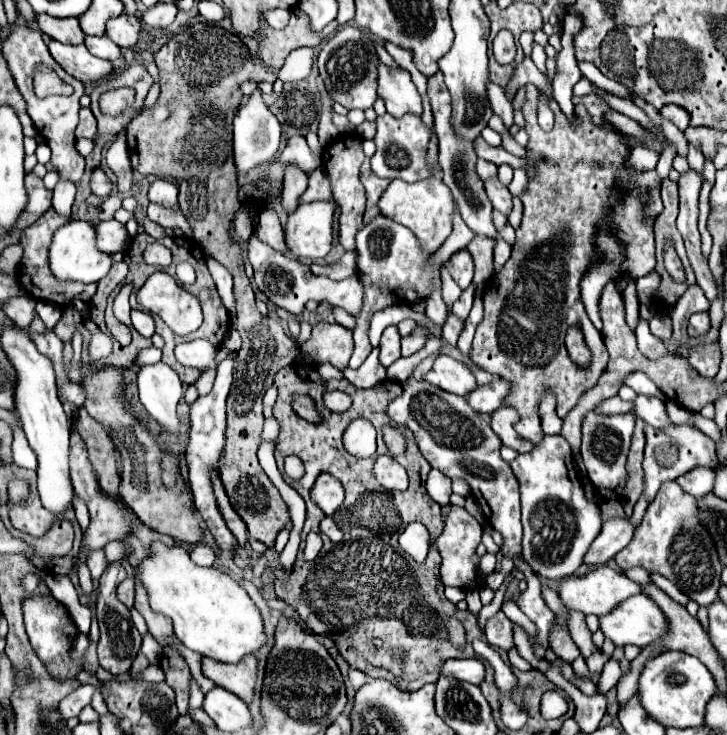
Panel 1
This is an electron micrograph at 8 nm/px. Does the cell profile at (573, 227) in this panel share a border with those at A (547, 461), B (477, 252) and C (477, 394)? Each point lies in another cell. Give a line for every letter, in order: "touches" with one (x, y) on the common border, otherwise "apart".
A: touches (540, 442)
B: touches (486, 282)
C: touches (507, 389)

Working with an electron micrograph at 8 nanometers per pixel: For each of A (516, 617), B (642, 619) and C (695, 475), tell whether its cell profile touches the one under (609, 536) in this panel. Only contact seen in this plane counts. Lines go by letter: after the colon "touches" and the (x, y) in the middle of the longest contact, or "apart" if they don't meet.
A: apart
B: apart
C: apart

